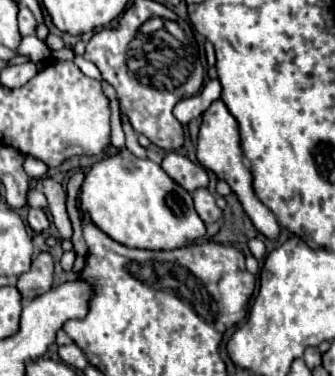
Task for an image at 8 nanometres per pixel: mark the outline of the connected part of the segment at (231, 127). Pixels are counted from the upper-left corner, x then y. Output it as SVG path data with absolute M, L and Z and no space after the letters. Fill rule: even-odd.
M214 100L212 106L204 112L204 120L202 120L202 126L200 126L200 136L198 136L198 146L196 146L196 156L198 156L198 162L206 170L212 170L220 180L226 180L230 184L234 194L240 198L246 214L250 216L252 224L256 226L256 230L262 232L264 236L268 236L270 240L276 240L278 232L280 232L280 226L276 222L276 216L256 198L256 194L252 190L252 174L244 166L244 154L242 154L242 146L240 146L238 122L230 114L230 110L224 106L222 100Z

